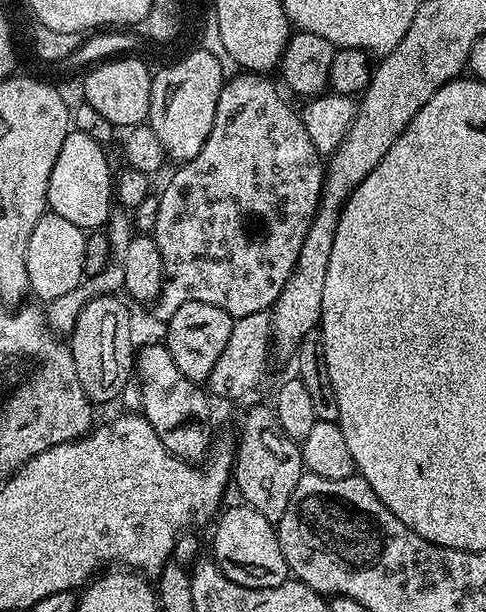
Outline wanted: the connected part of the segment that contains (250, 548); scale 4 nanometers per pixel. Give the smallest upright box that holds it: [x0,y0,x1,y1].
[212,507,291,588]

